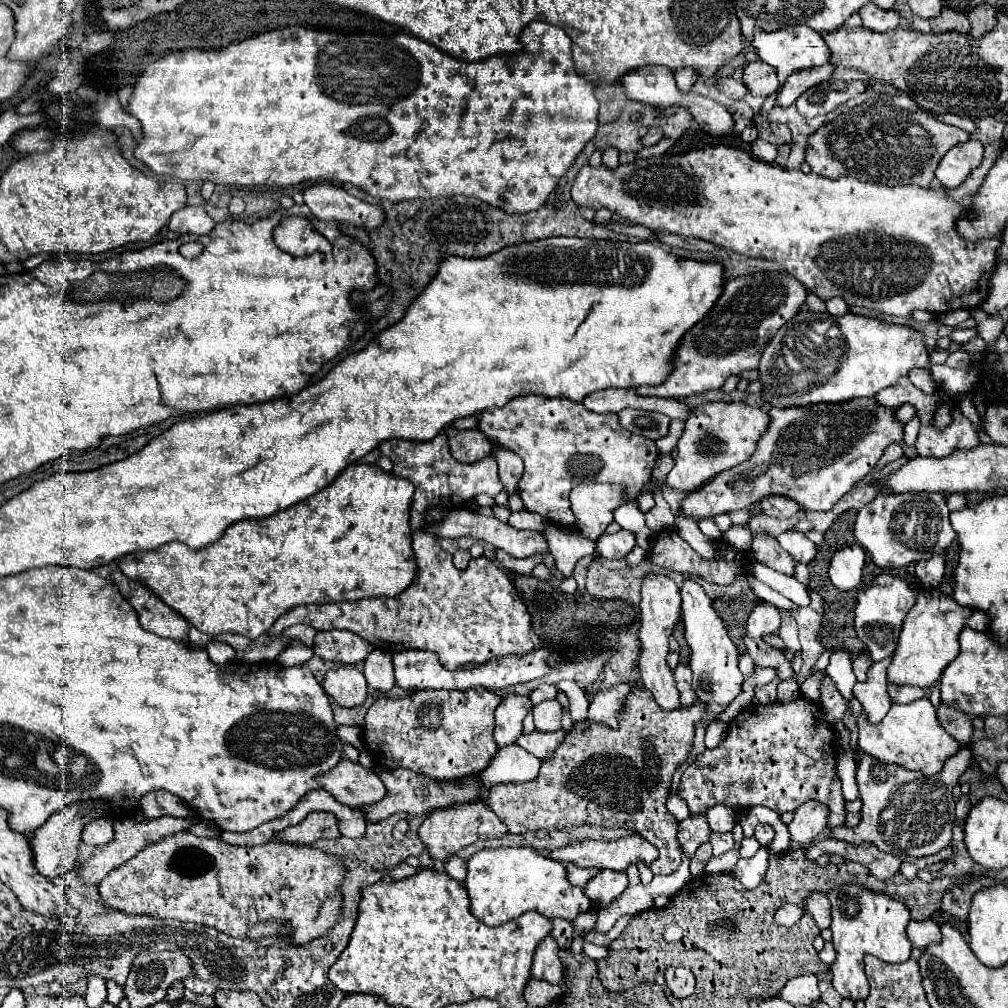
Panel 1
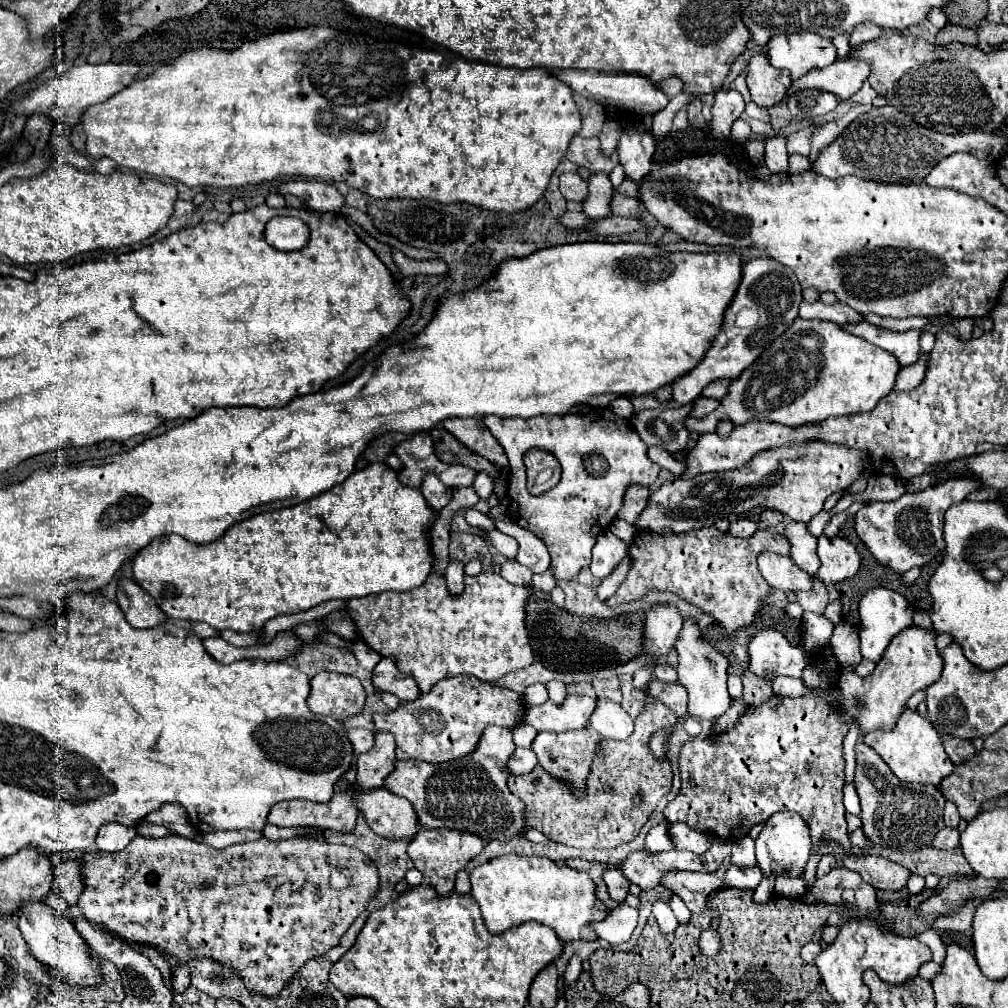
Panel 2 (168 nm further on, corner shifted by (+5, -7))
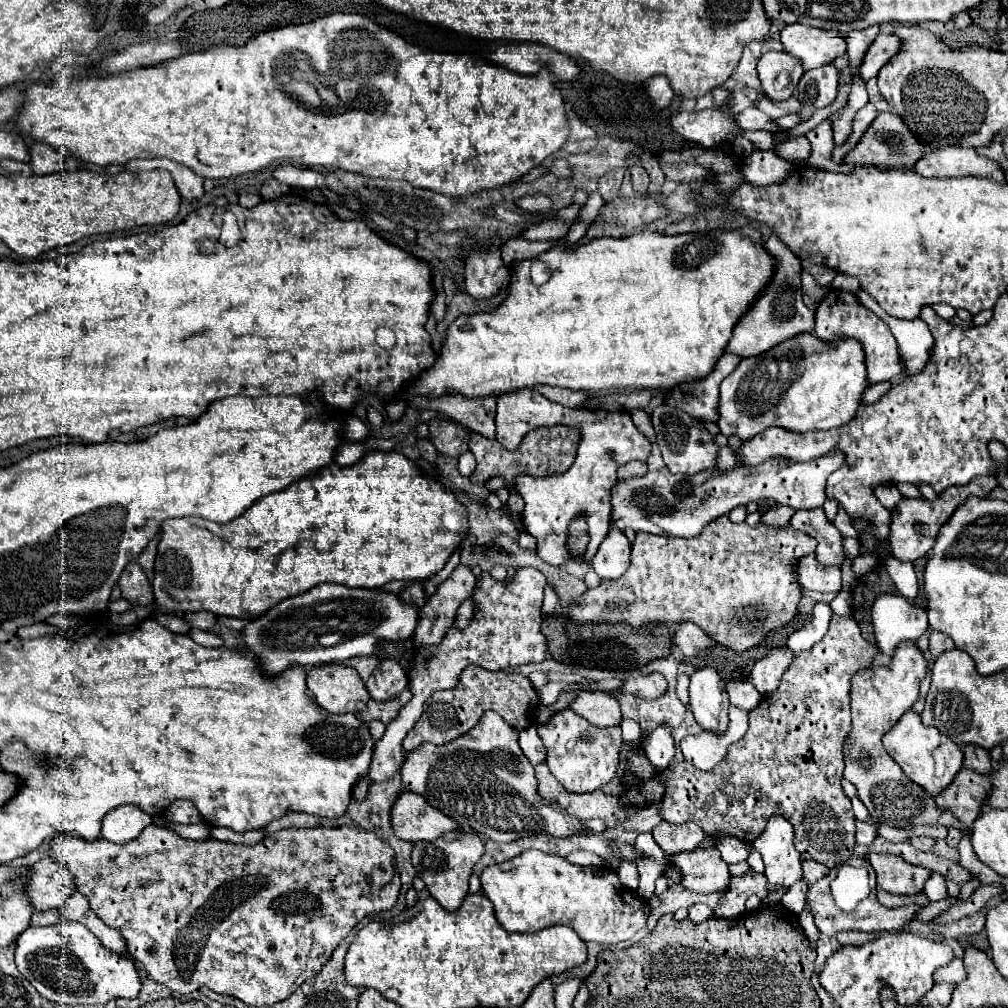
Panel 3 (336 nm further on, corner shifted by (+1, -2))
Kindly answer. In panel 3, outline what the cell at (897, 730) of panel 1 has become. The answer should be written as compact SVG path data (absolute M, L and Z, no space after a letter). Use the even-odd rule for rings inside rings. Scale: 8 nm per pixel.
M914 711L904 713L900 717L900 721L884 735L882 741L884 741L886 751L902 767L906 777L910 781L914 781L916 785L926 787L926 791L930 795L938 795L940 791L944 791L964 765L964 755L962 755L960 747L952 739L948 739L940 731L936 731L936 727L922 725L920 715Z

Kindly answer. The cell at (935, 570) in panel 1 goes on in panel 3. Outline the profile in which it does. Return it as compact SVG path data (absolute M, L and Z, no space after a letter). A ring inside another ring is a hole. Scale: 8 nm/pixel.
M888 555L882 561L884 569L888 571L890 579L896 583L898 591L906 597L906 599L914 599L918 593L918 583L916 583L916 573L912 569L912 563L904 563L900 559L896 559L894 555Z

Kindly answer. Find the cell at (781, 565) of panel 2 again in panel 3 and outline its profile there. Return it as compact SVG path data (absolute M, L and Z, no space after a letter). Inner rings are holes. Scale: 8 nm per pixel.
M814 553L798 561L796 573L798 583L808 591L822 591L822 593L840 591L840 567L822 565Z

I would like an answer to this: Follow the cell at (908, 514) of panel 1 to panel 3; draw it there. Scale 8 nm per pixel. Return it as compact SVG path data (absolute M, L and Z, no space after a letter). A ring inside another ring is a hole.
M986 475L986 477L976 477L972 483L966 485L954 485L948 487L938 501L926 501L926 499L904 499L892 509L892 521L890 521L890 547L894 557L900 561L916 561L924 557L936 543L938 529L952 517L952 513L962 505L968 497L988 497L992 489L998 487L996 477Z

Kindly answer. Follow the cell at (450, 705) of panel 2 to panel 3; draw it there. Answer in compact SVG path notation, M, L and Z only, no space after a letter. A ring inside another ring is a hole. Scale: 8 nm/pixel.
M468 665L462 671L458 687L448 689L448 691L438 691L424 703L422 717L408 731L402 745L406 751L412 751L422 743L444 745L444 743L468 733L480 721L482 713L488 709L500 713L506 723L510 723L512 727L522 731L534 723L538 705L540 705L538 695L528 677L518 675L518 673L504 673L504 671L494 673L494 671L486 671L478 665Z

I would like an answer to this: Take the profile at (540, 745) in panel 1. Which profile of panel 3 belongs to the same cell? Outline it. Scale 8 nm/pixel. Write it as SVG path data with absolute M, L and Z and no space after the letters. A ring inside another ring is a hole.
M562 709L556 711L548 719L548 723L538 727L538 735L548 751L546 763L552 775L568 791L590 793L614 779L620 763L620 749L622 749L620 727L596 727L588 723L588 719L584 719L582 715L576 715L576 711Z

